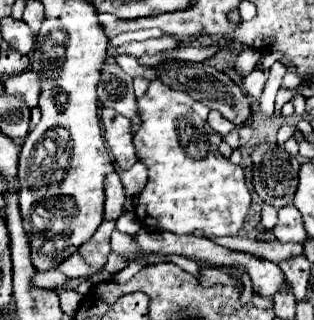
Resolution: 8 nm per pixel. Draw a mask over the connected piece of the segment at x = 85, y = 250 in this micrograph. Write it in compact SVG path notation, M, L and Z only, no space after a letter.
M104 219L98 231L92 235L92 239L80 247L80 255L86 259L86 263L94 267L102 267L106 263L106 257L110 253L110 233L114 231L114 227L116 221Z

